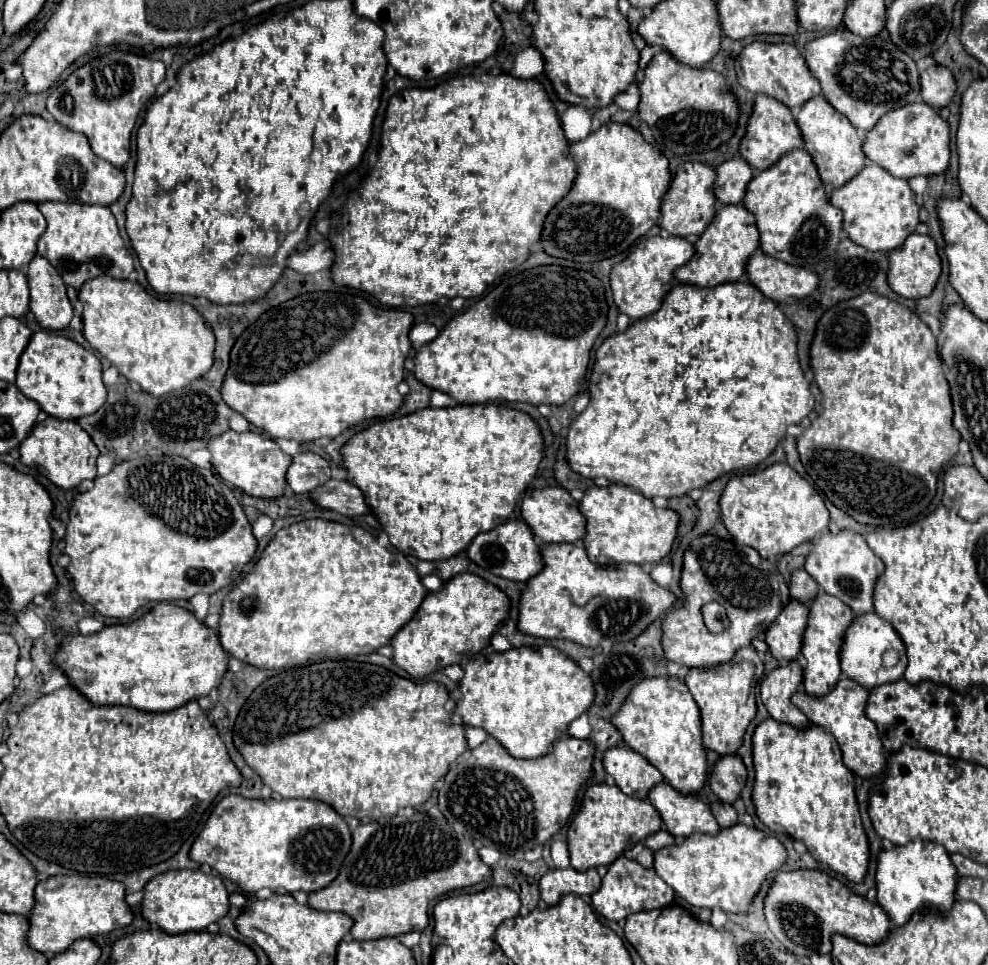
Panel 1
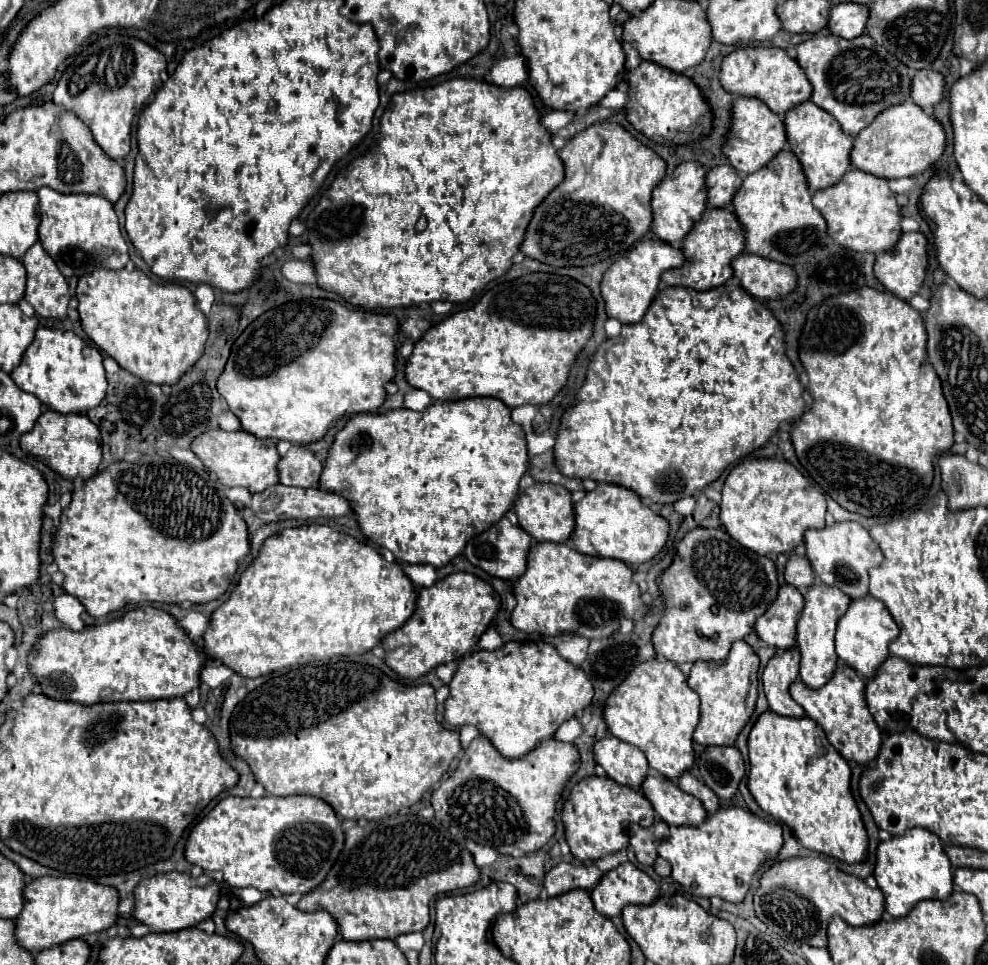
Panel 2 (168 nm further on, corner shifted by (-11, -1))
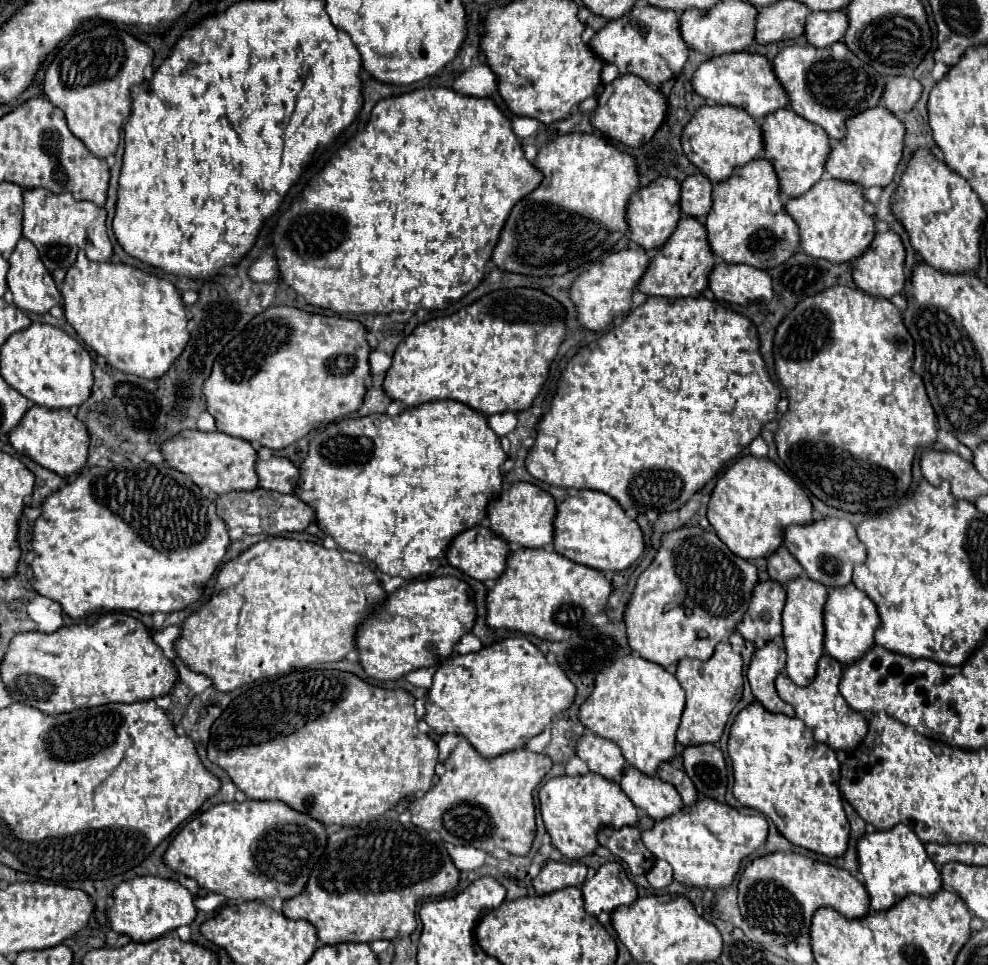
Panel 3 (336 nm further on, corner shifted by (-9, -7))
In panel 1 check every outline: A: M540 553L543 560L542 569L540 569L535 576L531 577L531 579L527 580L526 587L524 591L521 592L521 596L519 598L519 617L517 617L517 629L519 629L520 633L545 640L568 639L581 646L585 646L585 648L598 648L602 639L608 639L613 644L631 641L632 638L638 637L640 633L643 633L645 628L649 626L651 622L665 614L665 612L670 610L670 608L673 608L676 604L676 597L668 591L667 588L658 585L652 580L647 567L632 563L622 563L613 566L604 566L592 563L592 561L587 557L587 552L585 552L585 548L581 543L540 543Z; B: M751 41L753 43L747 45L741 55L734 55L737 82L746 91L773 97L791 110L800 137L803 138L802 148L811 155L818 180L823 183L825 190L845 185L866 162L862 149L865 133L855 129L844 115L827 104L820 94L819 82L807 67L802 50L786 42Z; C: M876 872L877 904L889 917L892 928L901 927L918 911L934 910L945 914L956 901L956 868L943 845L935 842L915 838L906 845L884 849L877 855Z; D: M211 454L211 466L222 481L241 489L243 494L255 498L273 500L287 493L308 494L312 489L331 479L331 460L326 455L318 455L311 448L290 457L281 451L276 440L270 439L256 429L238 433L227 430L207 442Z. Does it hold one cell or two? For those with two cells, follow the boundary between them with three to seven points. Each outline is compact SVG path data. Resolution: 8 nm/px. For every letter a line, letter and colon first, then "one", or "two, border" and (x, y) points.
A: one
B: two, border (819, 94), (809, 98), (795, 114)
C: one
D: two, border (292, 457), (283, 475), (287, 490)

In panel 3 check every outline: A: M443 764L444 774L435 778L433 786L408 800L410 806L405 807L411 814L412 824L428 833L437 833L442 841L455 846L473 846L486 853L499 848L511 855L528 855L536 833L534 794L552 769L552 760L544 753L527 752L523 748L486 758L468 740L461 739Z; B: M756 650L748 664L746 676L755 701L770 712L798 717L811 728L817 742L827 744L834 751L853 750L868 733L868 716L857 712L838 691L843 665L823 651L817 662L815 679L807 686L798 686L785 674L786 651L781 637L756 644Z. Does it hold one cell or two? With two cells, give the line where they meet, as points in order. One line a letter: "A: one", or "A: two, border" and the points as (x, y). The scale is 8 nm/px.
A: one
B: two, border (784, 671), (774, 679), (774, 686), (777, 693), (793, 707), (795, 716)

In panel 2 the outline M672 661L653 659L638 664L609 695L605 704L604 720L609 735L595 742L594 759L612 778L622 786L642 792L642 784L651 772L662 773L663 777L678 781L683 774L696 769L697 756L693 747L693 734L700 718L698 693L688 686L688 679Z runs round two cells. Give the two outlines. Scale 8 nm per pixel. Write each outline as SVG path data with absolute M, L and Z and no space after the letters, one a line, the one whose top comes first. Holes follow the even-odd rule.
M653 659L638 664L609 695L604 710L609 735L637 746L646 755L651 771L662 773L663 777L672 781L678 781L683 774L696 769L697 756L693 747L693 734L697 730L700 718L698 693L688 686L688 679L678 666L665 659Z
M607 735L595 742L593 752L597 764L608 773L607 777L642 792L642 784L652 771L646 755L637 746Z

